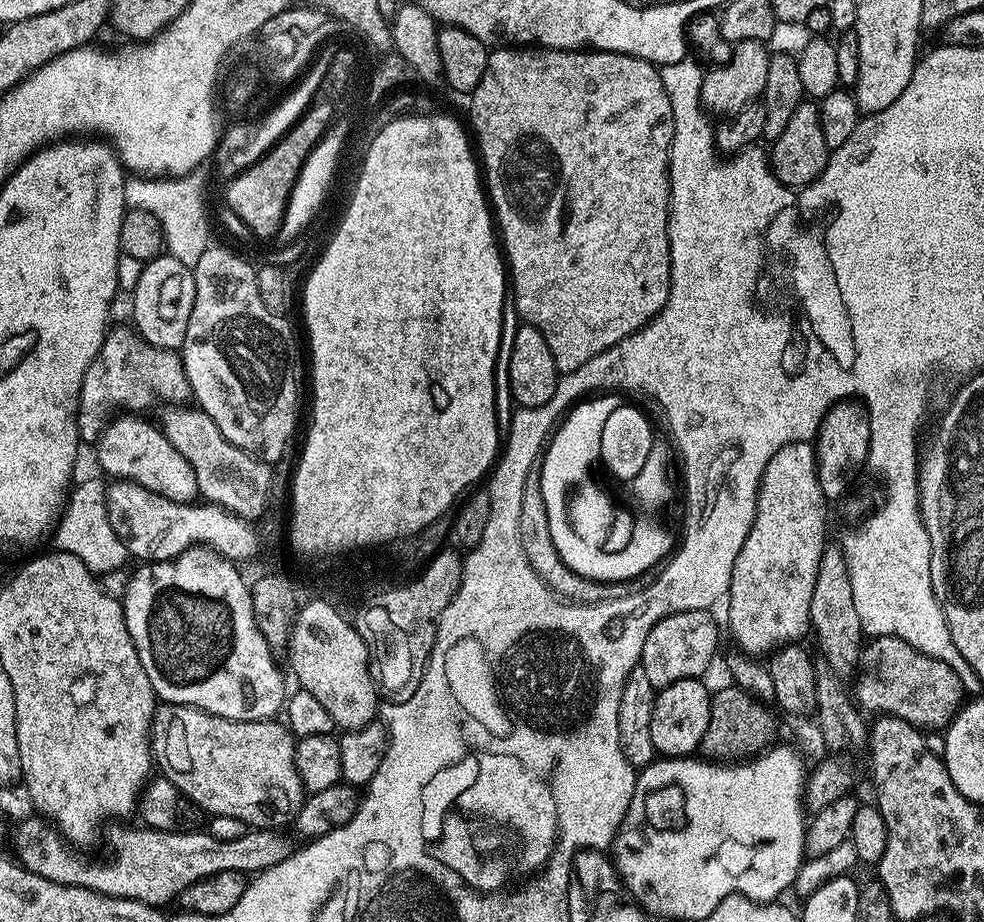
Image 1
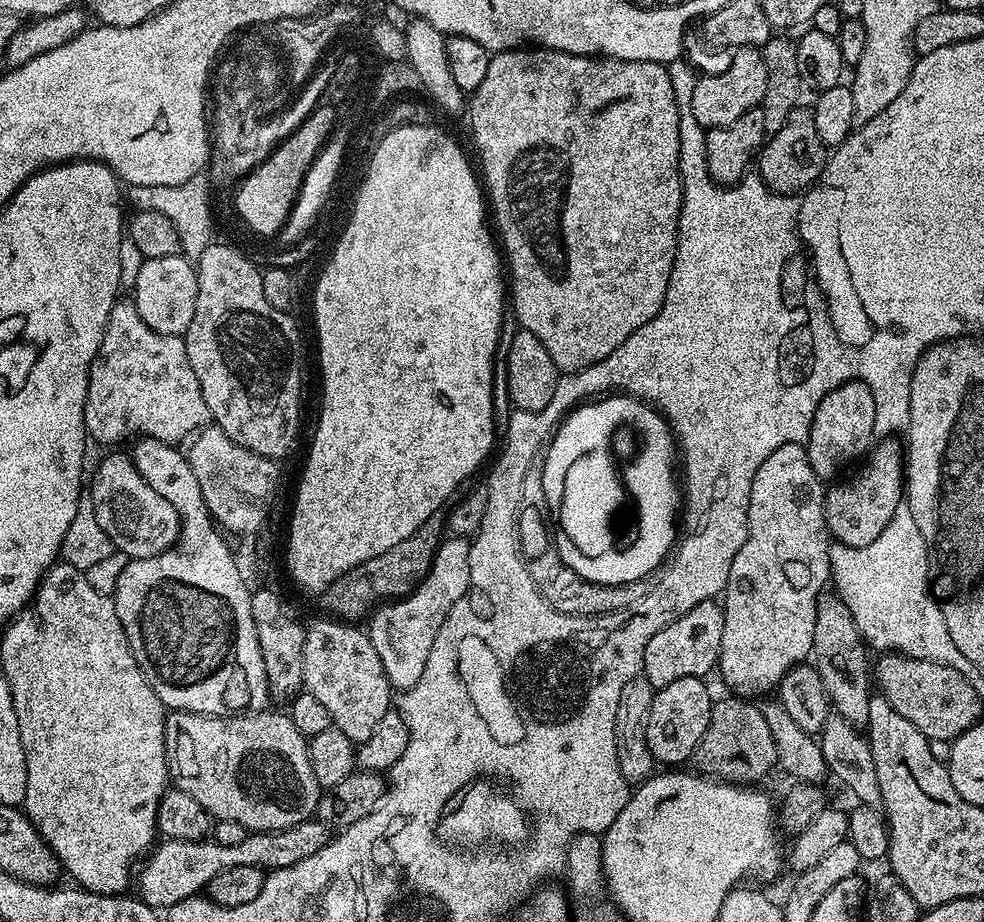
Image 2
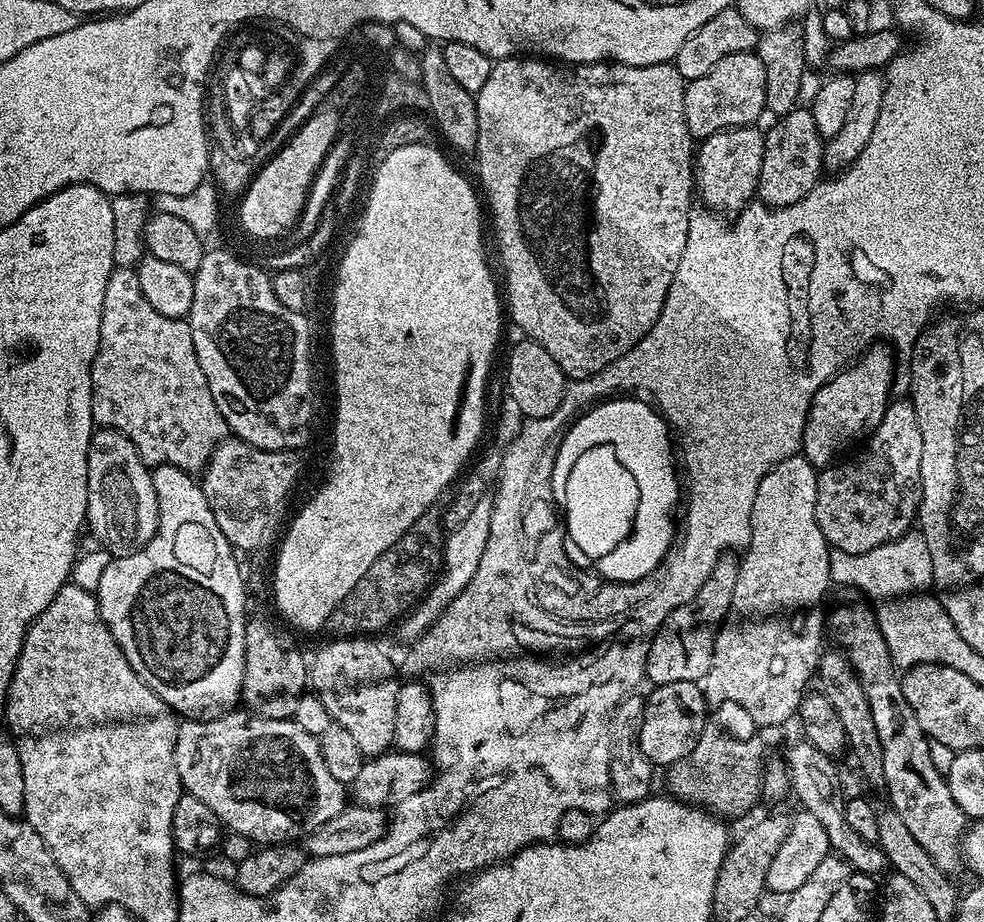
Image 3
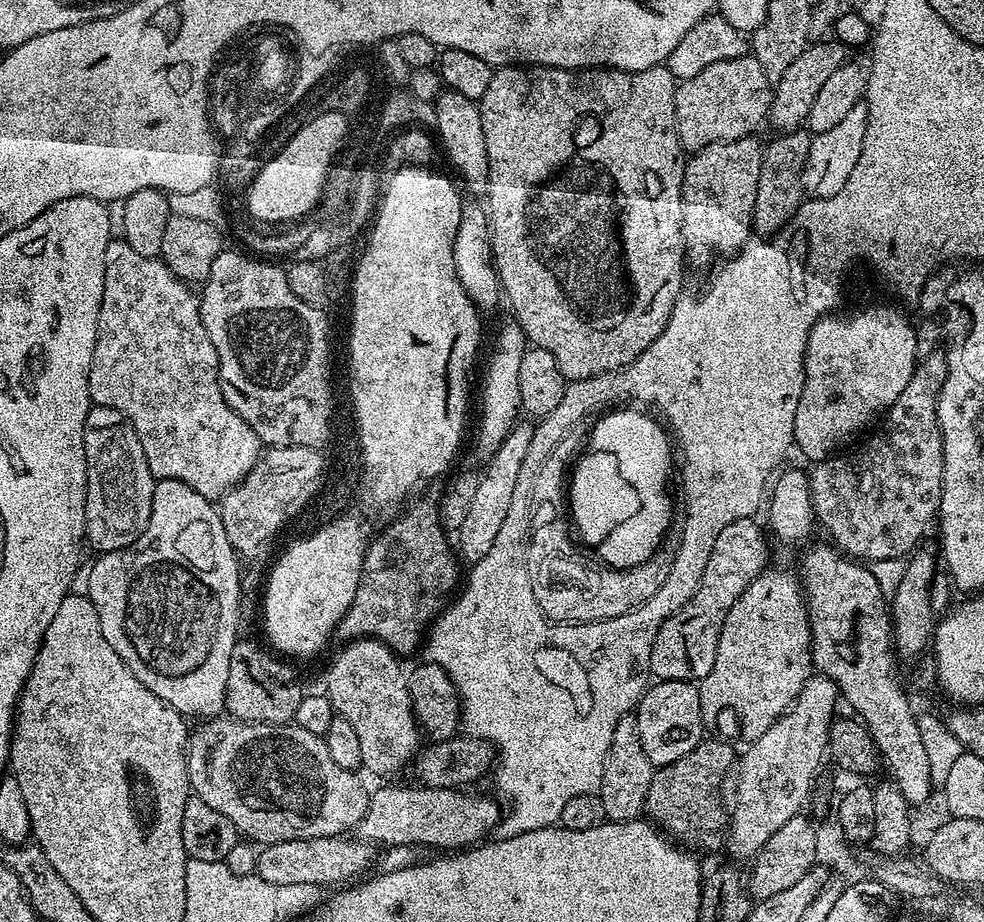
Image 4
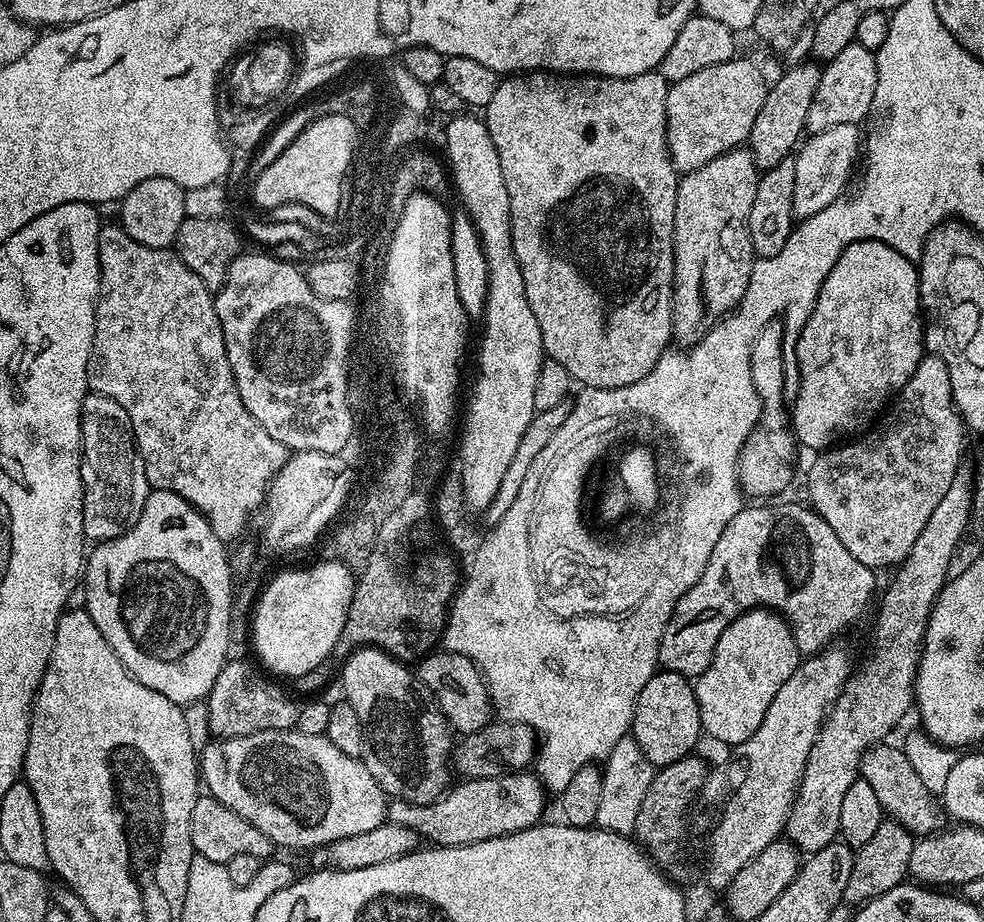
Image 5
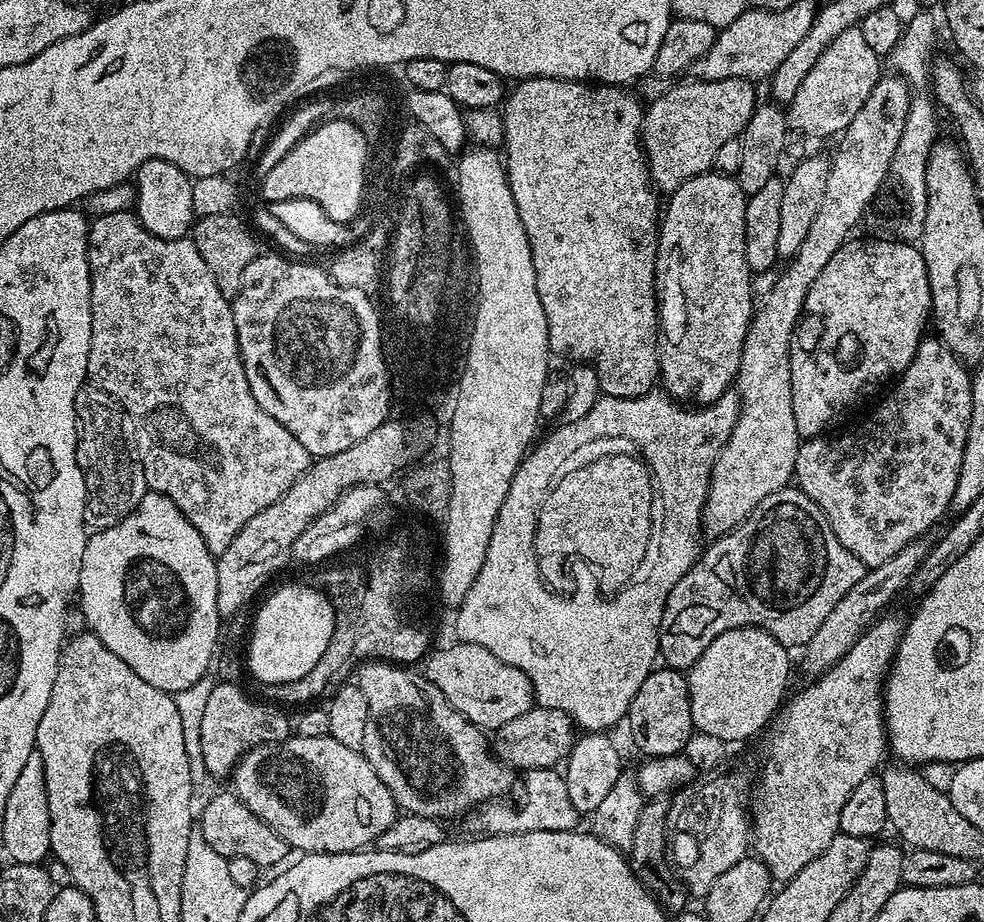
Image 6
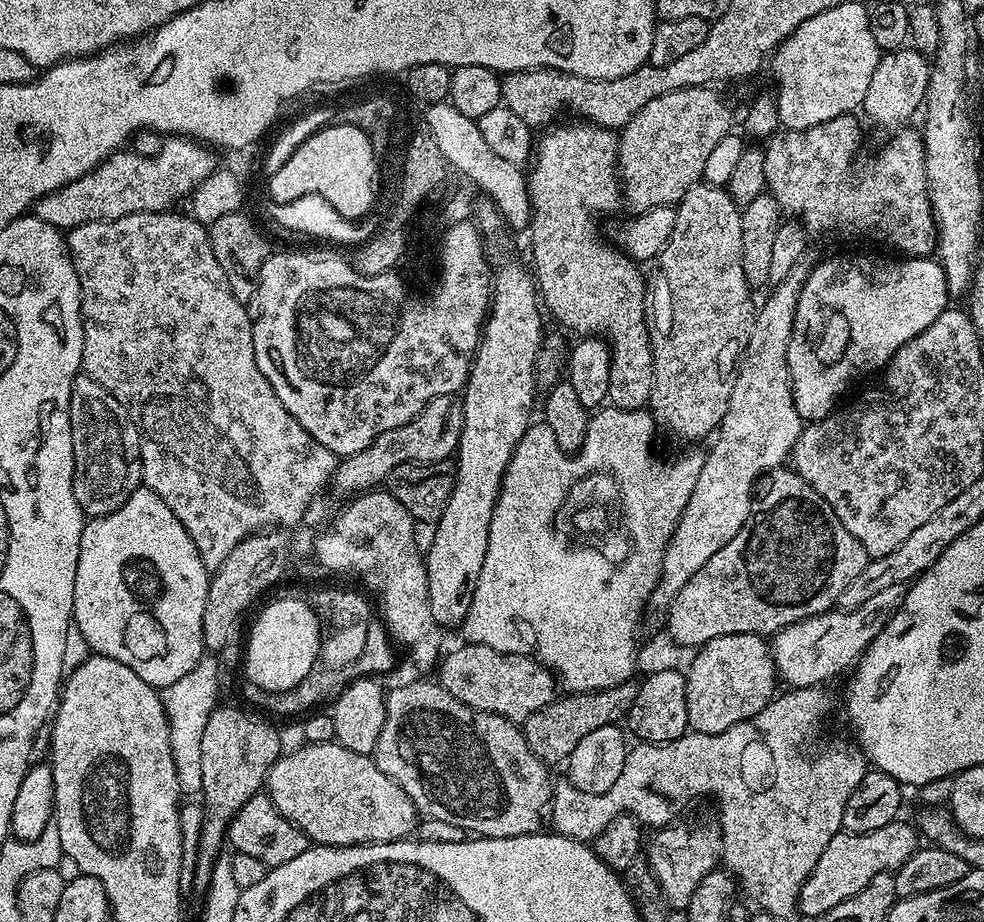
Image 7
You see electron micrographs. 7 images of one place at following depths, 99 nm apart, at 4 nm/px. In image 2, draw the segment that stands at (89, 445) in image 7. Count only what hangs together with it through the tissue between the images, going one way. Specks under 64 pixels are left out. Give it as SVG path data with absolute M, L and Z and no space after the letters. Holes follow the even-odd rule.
M116 452L108 456L96 468L96 473L91 473L92 491L90 497L97 515L99 526L105 531L106 537L117 552L125 552L134 560L150 558L162 554L171 548L180 536L180 516L170 506L158 490L154 490L138 474L132 464L131 455Z

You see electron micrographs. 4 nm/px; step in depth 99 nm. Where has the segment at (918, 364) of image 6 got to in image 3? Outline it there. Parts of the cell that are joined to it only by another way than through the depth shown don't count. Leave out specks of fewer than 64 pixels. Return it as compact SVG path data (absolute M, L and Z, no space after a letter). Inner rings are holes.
M893 399L882 422L867 437L864 446L864 452L858 453L853 460L845 464L833 462L816 477L818 526L826 542L846 554L866 554L899 536L905 536L917 519L922 486L922 430L918 430L918 414L911 399Z

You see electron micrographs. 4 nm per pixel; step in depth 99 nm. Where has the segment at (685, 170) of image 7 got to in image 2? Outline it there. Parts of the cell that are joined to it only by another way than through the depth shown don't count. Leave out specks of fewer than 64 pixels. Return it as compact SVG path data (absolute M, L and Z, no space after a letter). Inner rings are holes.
M738 48L731 53L732 61L713 76L701 75L694 86L692 113L705 130L730 126L742 118L746 110L761 107L766 94L766 62L759 48Z

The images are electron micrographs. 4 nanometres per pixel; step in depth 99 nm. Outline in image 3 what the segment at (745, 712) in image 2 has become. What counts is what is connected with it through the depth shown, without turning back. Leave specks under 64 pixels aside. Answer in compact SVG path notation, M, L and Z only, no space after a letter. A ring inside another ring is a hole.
M709 722L704 725L698 742L694 742L694 750L667 765L666 792L673 800L694 804L717 818L733 822L762 800L765 767L764 744L758 737L743 740L740 736L731 736L715 722Z

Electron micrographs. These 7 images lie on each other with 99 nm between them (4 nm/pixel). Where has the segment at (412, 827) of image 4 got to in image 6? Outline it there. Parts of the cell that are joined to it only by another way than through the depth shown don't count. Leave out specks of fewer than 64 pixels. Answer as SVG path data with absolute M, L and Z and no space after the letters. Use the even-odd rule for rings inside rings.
M529 768L523 773L524 781L519 781L520 801L516 805L507 804L507 799L501 798L472 809L463 817L462 823L469 828L469 833L485 836L509 836L510 834L526 834L527 832L571 832L581 823L582 813L570 802L569 791L563 775L556 768Z

